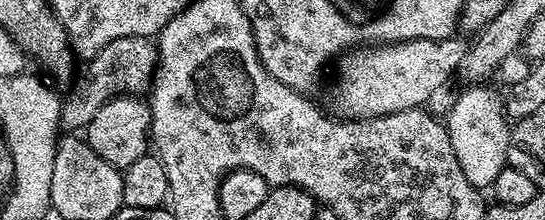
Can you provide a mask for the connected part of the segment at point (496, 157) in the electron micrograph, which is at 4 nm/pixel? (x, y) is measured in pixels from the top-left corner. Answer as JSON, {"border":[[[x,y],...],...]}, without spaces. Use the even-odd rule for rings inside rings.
{"border":[[[472,83],[464,87],[446,116],[450,143],[454,147],[458,167],[462,167],[462,175],[466,175],[472,186],[481,191],[491,190],[494,179],[498,179],[498,171],[508,165],[510,121],[504,112],[501,94],[496,94],[495,88],[492,90],[488,87],[484,83]]]}

